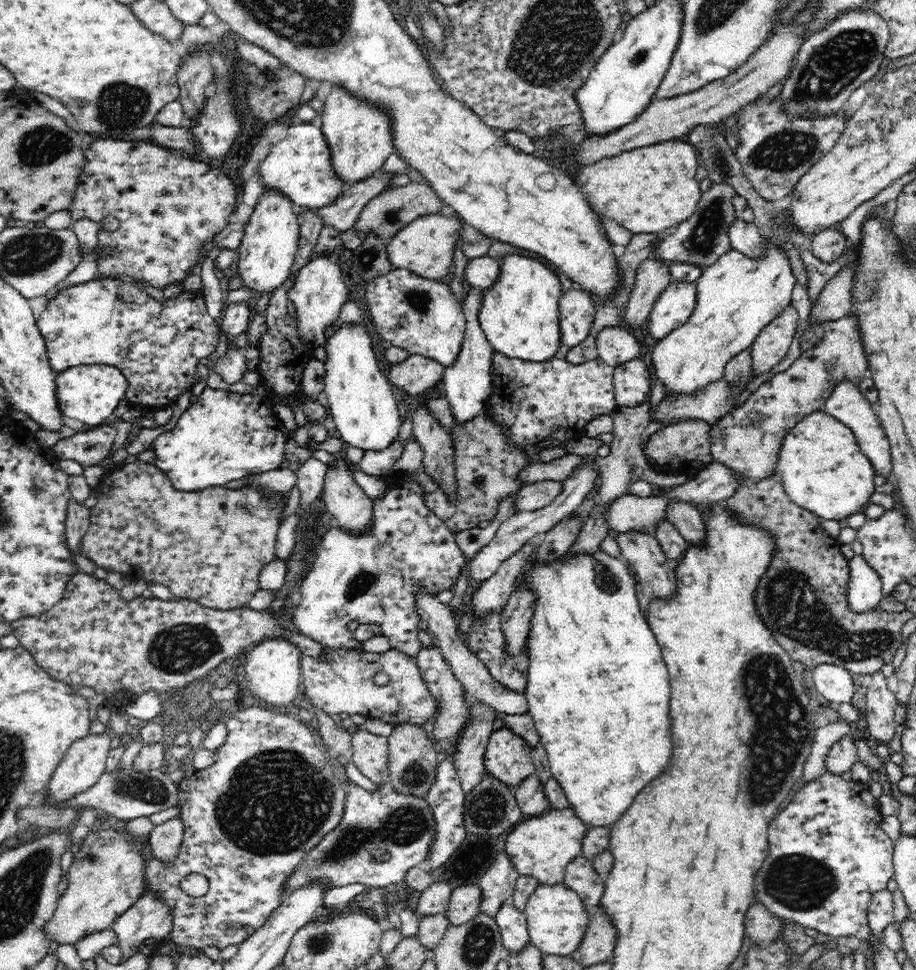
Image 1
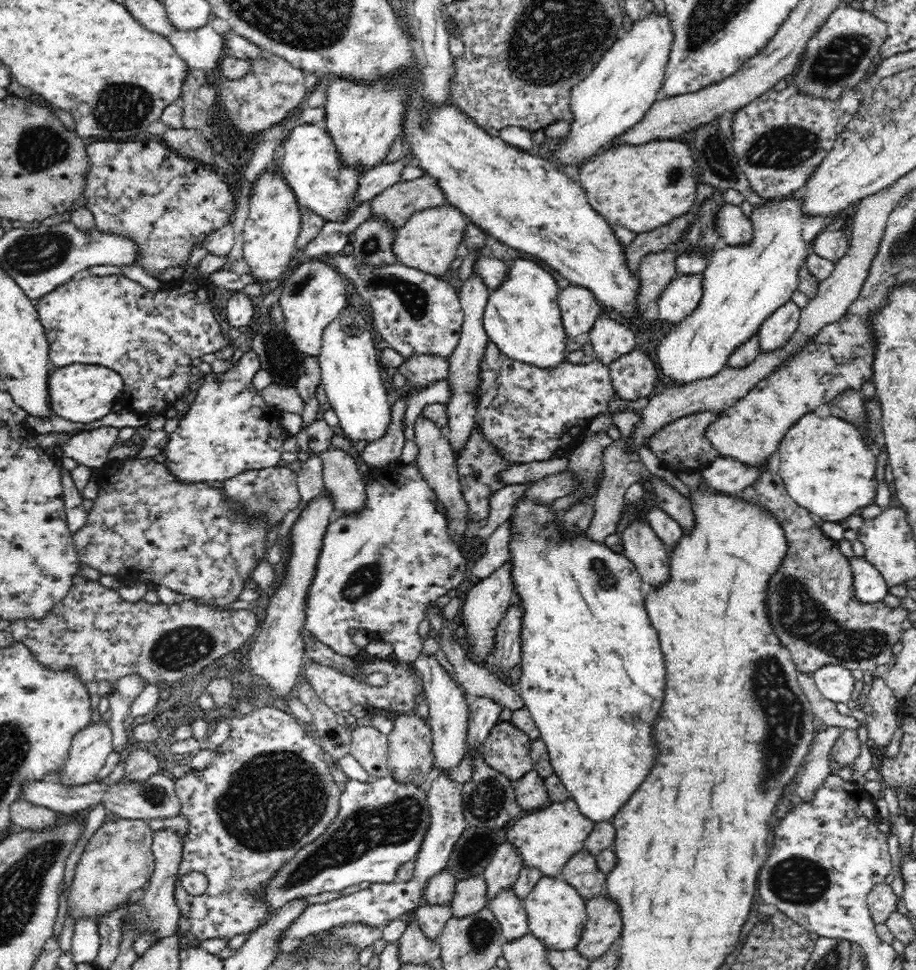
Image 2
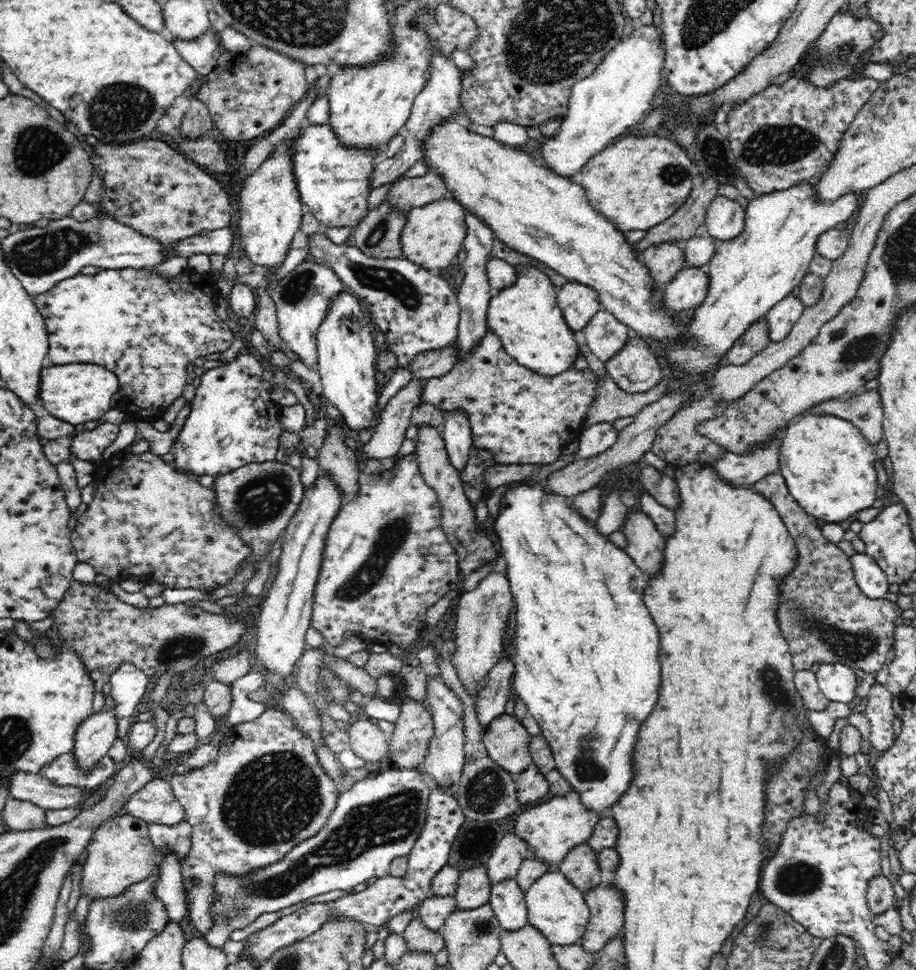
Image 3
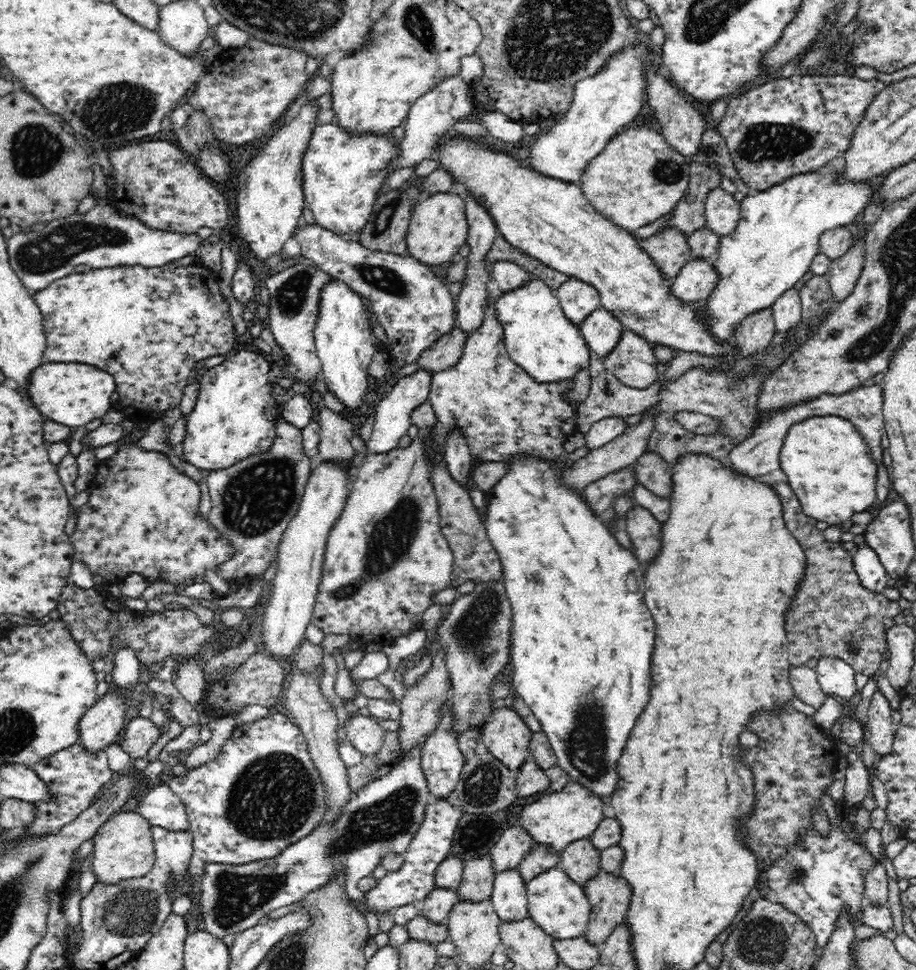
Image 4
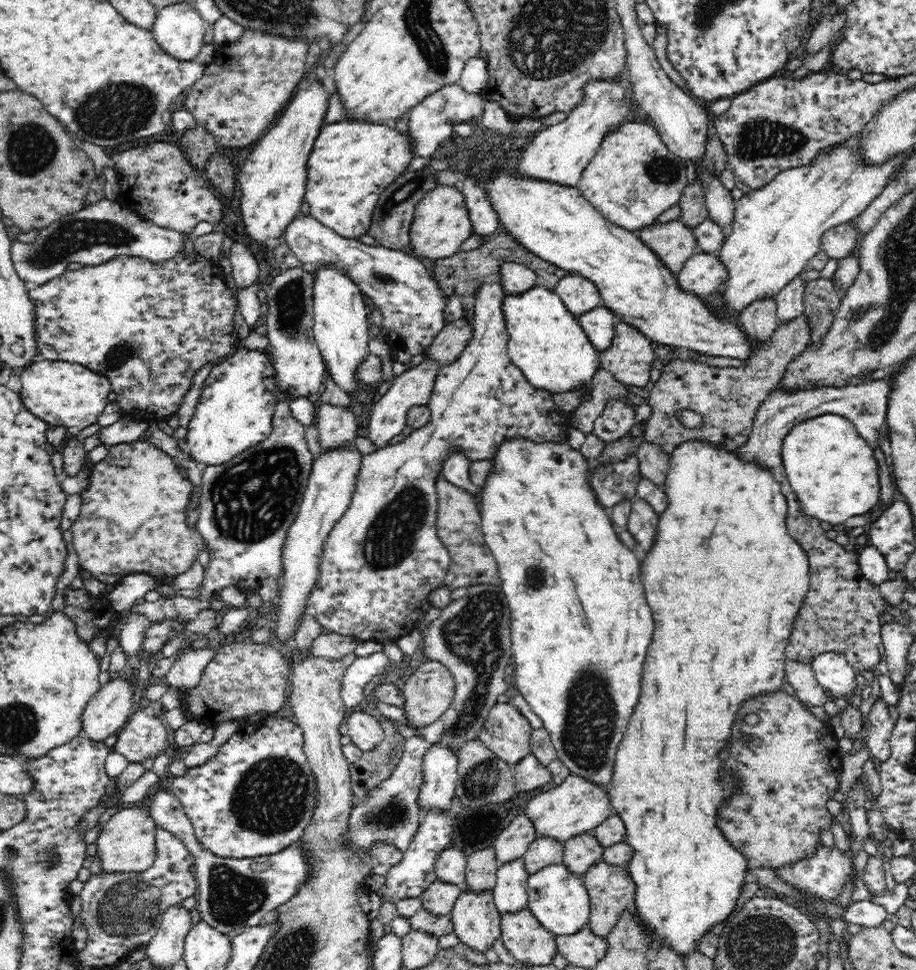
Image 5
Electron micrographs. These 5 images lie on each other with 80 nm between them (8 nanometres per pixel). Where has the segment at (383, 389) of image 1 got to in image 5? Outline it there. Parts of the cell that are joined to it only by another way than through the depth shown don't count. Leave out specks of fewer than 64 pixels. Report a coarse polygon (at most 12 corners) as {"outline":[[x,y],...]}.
{"outline":[[313,273],[313,337],[353,394],[370,355],[368,310],[351,277]]}

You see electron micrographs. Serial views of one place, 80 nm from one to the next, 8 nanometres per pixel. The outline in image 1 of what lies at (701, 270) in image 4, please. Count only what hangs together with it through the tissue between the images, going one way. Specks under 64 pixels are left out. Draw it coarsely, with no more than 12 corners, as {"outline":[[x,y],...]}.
{"outline":[[671,282],[649,314],[652,339],[686,322],[695,282]]}

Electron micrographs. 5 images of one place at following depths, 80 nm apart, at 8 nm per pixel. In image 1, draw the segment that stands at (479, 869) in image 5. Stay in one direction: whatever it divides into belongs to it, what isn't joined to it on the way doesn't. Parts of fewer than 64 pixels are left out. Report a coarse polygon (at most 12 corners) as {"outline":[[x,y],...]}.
{"outline":[[459,886],[451,892],[445,916],[452,926],[479,913],[481,890]]}

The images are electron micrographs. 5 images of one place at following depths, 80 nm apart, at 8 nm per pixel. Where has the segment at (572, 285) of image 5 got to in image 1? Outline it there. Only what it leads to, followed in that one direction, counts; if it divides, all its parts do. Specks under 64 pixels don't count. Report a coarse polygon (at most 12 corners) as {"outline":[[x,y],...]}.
{"outline":[[574,289],[559,300],[561,344],[577,347],[596,312],[589,291]]}

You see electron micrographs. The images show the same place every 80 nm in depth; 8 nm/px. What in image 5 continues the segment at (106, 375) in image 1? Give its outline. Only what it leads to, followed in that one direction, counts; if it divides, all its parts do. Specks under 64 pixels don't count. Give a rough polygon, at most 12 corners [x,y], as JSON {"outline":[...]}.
{"outline":[[80,364],[20,372],[22,404],[75,432],[104,412],[112,385]]}

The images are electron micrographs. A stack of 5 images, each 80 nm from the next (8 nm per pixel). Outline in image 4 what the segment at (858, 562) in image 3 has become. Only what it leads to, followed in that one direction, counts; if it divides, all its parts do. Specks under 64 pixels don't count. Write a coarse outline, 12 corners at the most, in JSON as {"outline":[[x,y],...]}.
{"outline":[[868,546],[854,554],[855,571],[864,586],[882,592],[889,576]]}

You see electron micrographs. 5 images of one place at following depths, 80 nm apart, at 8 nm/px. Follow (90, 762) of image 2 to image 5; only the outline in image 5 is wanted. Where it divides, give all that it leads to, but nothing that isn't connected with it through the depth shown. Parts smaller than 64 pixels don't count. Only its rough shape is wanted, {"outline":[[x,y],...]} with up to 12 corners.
{"outline":[[116,678],[87,702],[90,741],[118,735],[132,714],[132,684]]}

